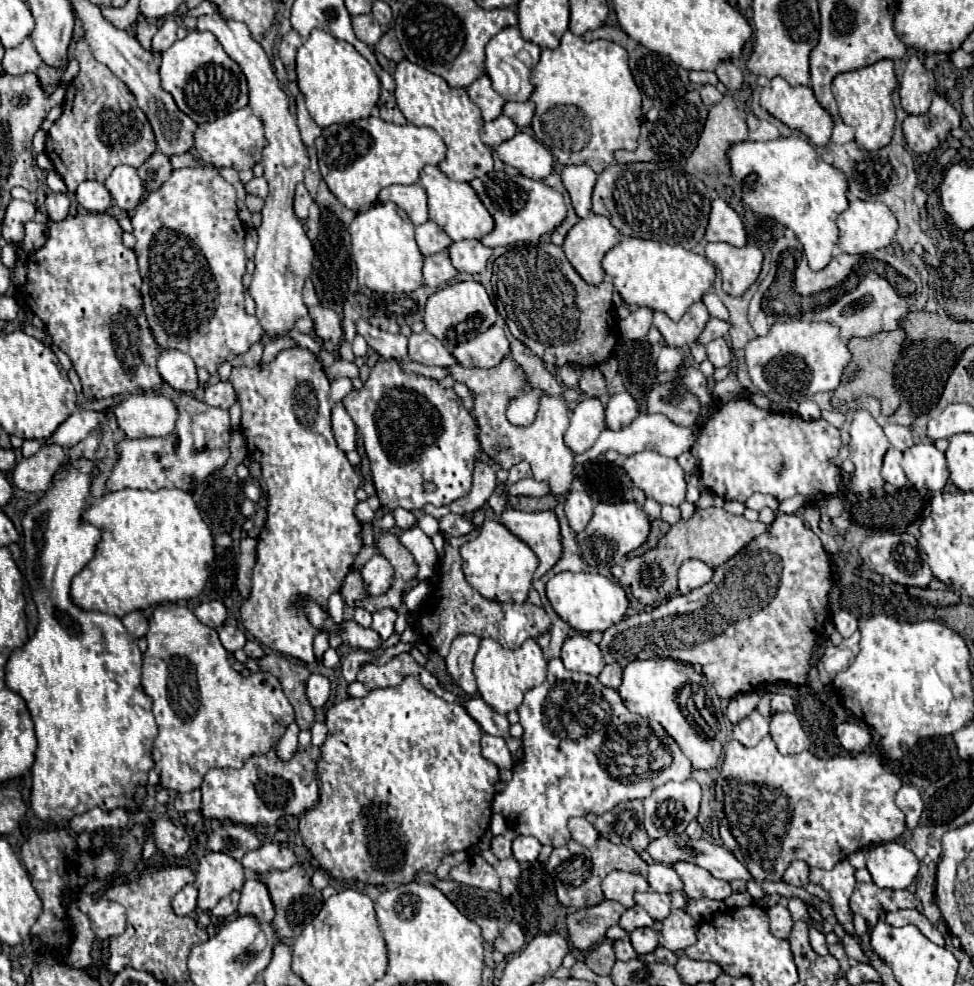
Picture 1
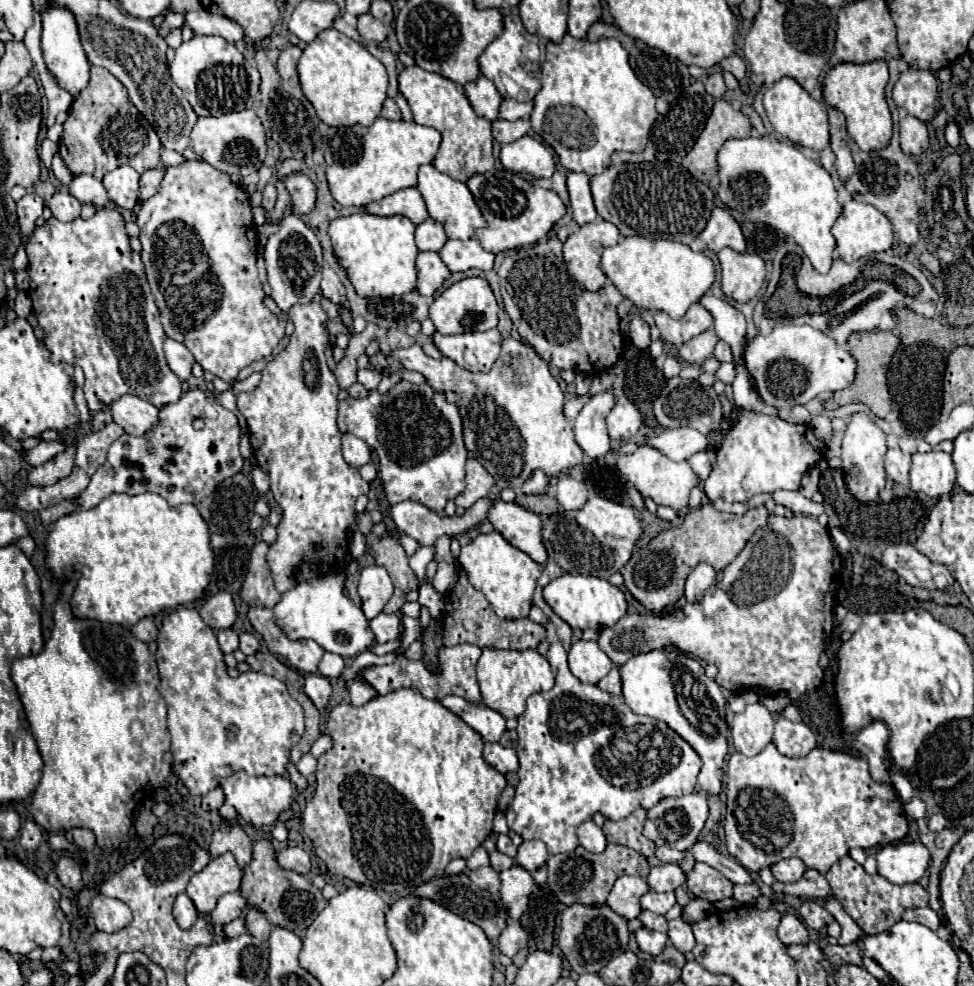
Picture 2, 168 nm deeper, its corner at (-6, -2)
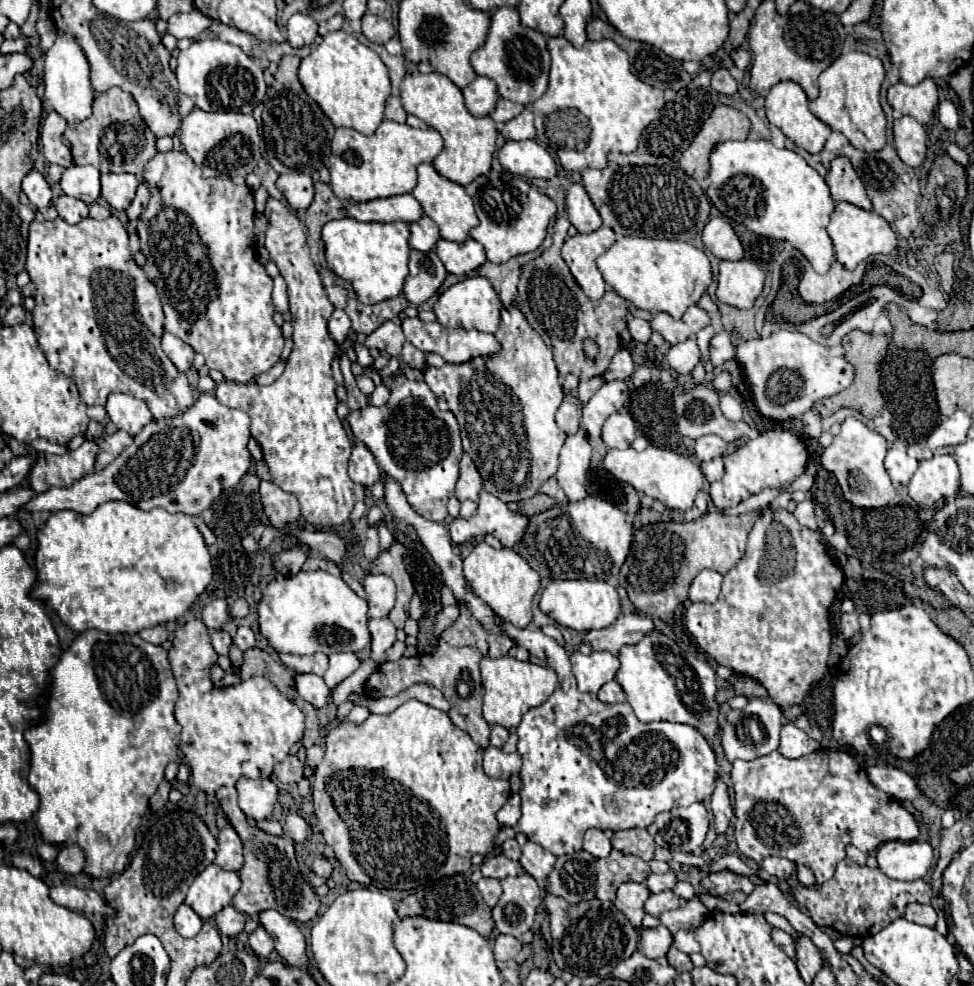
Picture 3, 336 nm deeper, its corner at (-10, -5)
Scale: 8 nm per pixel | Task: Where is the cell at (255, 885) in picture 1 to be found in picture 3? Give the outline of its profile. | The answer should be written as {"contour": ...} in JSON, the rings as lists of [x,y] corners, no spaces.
{"contour":[[[258,925],[258,929],[256,929],[254,933],[250,933],[248,943],[250,943],[252,951],[254,951],[262,961],[274,951],[274,941],[272,941],[272,937],[268,935],[268,931],[266,931],[262,925]]]}

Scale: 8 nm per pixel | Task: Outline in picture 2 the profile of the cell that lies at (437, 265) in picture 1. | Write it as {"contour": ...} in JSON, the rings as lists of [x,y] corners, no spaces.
{"contour":[[[418,252],[416,268],[418,268],[416,292],[422,296],[432,296],[450,276],[450,270],[444,266],[438,252]]]}

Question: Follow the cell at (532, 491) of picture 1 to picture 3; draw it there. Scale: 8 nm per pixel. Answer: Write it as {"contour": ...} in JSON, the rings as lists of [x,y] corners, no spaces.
{"contour":[[[704,435],[700,439],[694,441],[694,449],[692,449],[692,455],[698,459],[698,461],[710,461],[718,455],[724,455],[726,451],[726,443],[716,437],[716,435]]]}

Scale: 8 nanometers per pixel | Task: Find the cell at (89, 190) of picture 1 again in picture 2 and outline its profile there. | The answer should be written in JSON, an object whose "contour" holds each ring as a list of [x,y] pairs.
{"contour":[[[90,174],[74,176],[68,184],[68,190],[82,204],[94,204],[96,208],[102,208],[108,202],[108,194],[106,194],[102,182]]]}

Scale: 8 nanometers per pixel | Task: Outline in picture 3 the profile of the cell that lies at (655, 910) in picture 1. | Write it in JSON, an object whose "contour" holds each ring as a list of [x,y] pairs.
{"contour":[[[664,891],[664,893],[658,893],[658,895],[650,895],[648,901],[644,903],[646,913],[650,913],[654,917],[658,917],[664,911],[676,909],[676,907],[678,907],[678,897],[672,891]]]}

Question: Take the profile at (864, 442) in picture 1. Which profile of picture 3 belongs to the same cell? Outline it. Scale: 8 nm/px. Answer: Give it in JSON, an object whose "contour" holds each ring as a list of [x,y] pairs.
{"contour":[[[848,417],[842,423],[842,431],[834,437],[832,445],[824,449],[822,467],[826,467],[826,471],[834,473],[834,477],[842,489],[842,495],[852,505],[864,507],[864,509],[878,509],[878,507],[886,507],[894,497],[894,487],[882,465],[886,451],[888,451],[888,443],[880,433],[866,427],[860,419]]]}

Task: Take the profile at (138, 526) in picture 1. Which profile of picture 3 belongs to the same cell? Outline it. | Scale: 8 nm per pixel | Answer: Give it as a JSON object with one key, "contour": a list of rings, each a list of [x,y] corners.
{"contour":[[[106,501],[106,503],[98,505],[96,511],[90,513],[90,515],[82,515],[82,513],[76,513],[76,511],[58,511],[58,513],[50,515],[50,519],[46,521],[46,525],[38,531],[36,573],[38,573],[38,581],[36,581],[34,589],[32,589],[32,597],[44,599],[48,605],[52,605],[56,609],[56,613],[60,615],[60,619],[72,631],[82,633],[86,629],[100,629],[104,633],[128,633],[128,635],[136,635],[140,629],[154,627],[154,625],[160,625],[160,623],[168,623],[168,621],[174,621],[180,615],[184,615],[188,611],[188,607],[198,599],[198,595],[212,581],[214,569],[212,569],[212,557],[208,553],[204,537],[198,531],[198,527],[194,525],[194,519],[188,517],[186,513],[168,513],[166,509],[142,511],[140,507],[130,505],[126,501]]]}

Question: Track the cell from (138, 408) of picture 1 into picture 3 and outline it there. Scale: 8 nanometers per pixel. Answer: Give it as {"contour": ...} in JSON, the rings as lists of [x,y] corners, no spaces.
{"contour":[[[112,393],[108,397],[106,411],[110,421],[132,437],[152,421],[152,413],[148,405],[142,399],[136,399],[134,395],[126,395],[126,393]]]}

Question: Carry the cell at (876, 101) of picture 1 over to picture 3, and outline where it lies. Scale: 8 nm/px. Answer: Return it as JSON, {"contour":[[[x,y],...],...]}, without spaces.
{"contour":[[[862,51],[844,53],[820,75],[820,95],[810,101],[810,111],[832,129],[844,133],[856,149],[882,149],[886,145],[886,115],[880,105],[882,81],[884,65],[878,57]]]}

